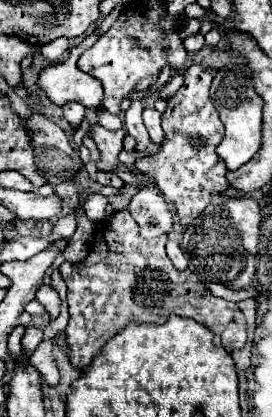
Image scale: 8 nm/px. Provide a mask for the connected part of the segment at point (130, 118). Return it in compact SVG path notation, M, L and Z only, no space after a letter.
M133 100L129 110L125 112L125 128L137 140L137 146L135 146L137 152L145 152L151 146L151 138L143 126L143 120L141 120L143 108L145 108L143 100Z

